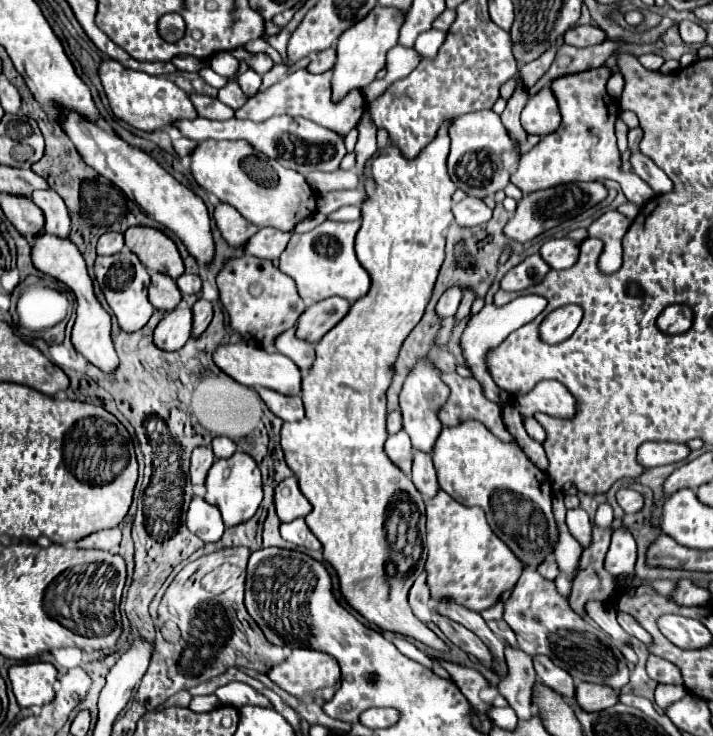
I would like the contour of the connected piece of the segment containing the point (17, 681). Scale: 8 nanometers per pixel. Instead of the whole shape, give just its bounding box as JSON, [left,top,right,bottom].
[9,663,57,707]

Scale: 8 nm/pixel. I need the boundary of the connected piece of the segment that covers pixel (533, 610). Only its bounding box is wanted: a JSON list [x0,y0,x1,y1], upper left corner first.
[505,569,629,691]

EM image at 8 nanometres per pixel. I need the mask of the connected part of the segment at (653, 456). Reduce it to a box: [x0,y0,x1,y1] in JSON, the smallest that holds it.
[637,441,689,467]

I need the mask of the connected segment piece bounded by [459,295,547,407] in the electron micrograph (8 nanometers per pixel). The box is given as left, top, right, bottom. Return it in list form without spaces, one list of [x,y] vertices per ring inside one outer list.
[[[521,295],[517,299],[513,299],[511,303],[503,305],[503,307],[497,307],[497,305],[485,305],[477,315],[471,315],[463,335],[461,335],[461,351],[463,351],[463,359],[465,359],[465,365],[467,369],[471,371],[471,375],[481,383],[481,389],[483,389],[483,395],[487,395],[489,401],[493,403],[499,403],[499,407],[505,407],[513,397],[507,393],[507,391],[501,391],[495,383],[493,383],[493,377],[489,375],[489,367],[485,367],[487,363],[487,355],[489,351],[493,351],[493,347],[497,347],[509,333],[513,333],[517,327],[533,321],[545,307],[545,297],[541,295]]]

